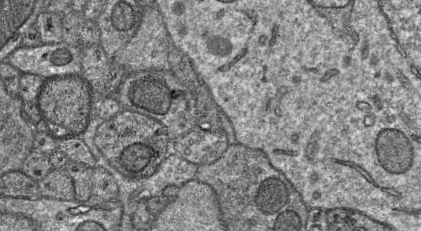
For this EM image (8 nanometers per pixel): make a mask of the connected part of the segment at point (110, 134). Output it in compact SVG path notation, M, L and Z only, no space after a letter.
M127 109L104 120L98 126L94 142L109 164L129 178L151 176L172 152L166 129L159 121Z

